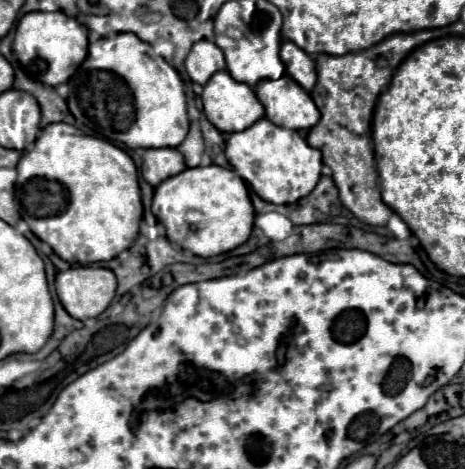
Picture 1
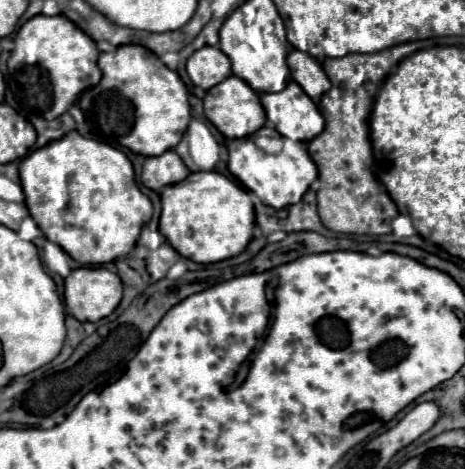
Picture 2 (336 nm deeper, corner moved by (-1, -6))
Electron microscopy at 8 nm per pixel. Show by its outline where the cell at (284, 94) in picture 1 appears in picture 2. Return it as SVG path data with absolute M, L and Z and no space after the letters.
M295 81L279 93L263 93L261 105L267 113L267 125L287 139L311 141L325 127L319 109Z

